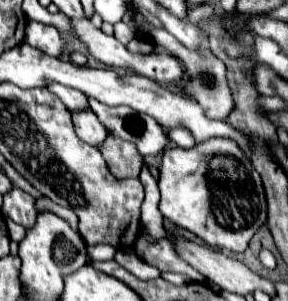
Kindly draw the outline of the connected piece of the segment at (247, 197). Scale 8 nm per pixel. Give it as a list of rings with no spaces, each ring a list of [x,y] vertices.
[[[208,139],[192,149],[168,147],[162,155],[158,187],[164,219],[192,231],[210,247],[244,253],[252,235],[266,223],[262,179],[232,139]]]

